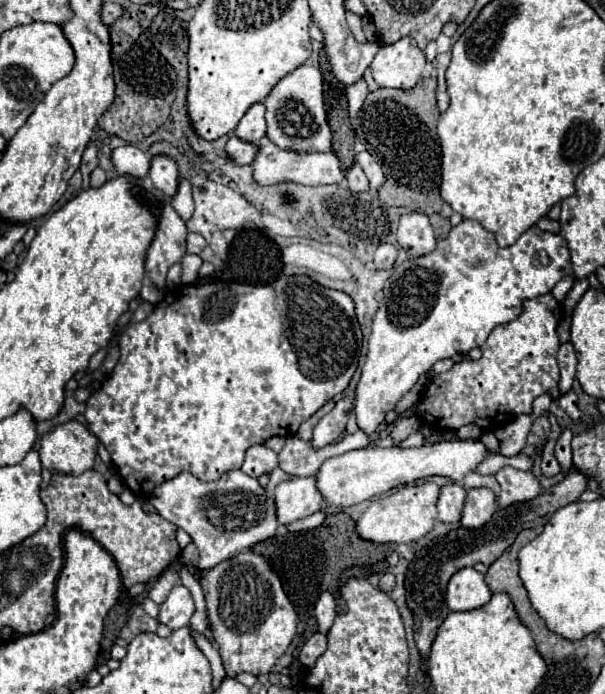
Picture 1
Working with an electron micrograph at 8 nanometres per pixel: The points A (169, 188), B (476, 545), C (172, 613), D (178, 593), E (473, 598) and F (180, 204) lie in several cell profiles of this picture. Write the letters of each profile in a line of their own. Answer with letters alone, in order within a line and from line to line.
A
B
C D
E
F

